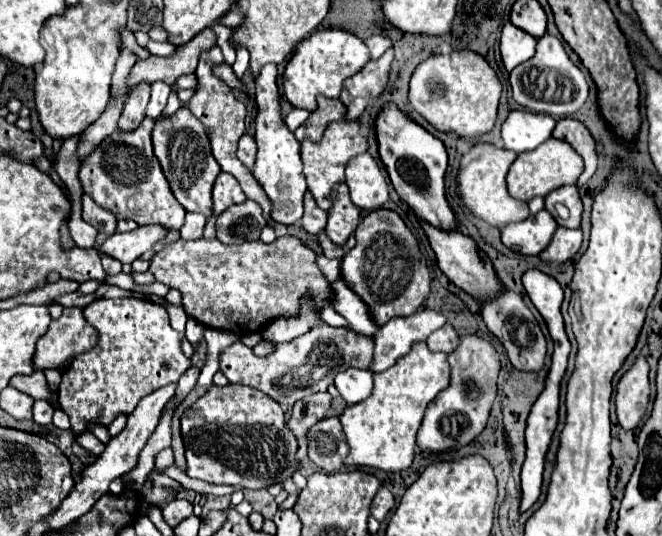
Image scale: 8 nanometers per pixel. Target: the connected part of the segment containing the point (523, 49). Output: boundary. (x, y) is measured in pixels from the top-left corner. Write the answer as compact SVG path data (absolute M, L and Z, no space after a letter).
M506 23L500 35L500 53L506 71L512 71L516 65L534 57L536 39L512 23Z

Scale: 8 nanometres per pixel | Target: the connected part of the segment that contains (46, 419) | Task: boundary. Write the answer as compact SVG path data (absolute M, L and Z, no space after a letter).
M38 399L38 401L34 401L34 409L32 409L32 413L34 413L32 419L34 419L38 425L50 425L54 409L52 409L52 405L50 405L48 401Z

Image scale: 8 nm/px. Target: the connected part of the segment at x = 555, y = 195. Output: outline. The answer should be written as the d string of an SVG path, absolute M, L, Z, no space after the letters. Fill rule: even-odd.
M566 185L566 187L558 187L556 191L546 195L546 211L556 219L558 225L568 227L568 229L578 229L580 227L580 219L582 219L582 199L578 193L576 185ZM556 203L564 203L570 209L570 217L564 221L558 217L554 205Z

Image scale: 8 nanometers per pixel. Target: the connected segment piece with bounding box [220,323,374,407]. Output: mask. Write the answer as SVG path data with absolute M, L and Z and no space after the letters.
M320 323L312 331L304 333L302 337L290 343L278 343L276 351L268 357L256 357L252 349L246 347L242 341L234 341L220 353L220 371L230 383L260 389L282 407L292 407L306 395L326 391L326 387L334 383L334 375L338 371L350 367L366 369L372 363L372 351L372 339L350 329L336 329L326 323Z

